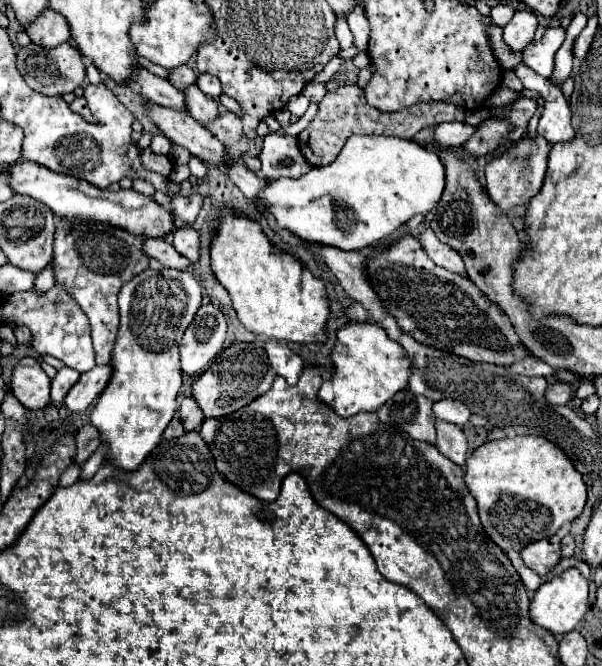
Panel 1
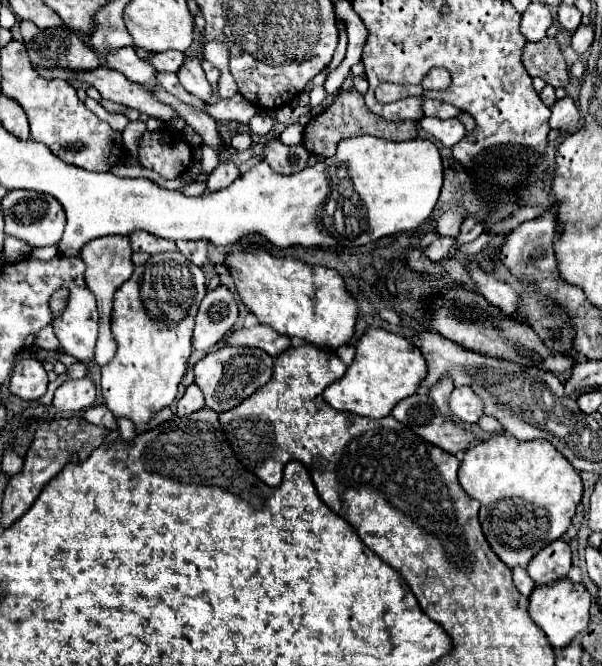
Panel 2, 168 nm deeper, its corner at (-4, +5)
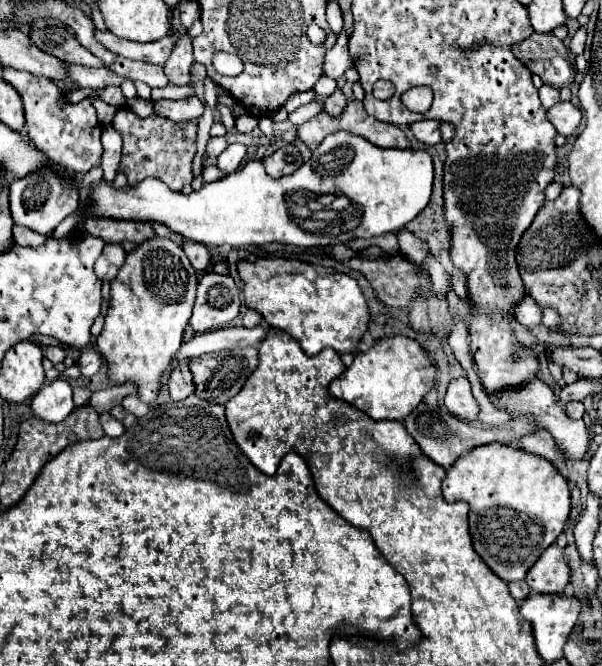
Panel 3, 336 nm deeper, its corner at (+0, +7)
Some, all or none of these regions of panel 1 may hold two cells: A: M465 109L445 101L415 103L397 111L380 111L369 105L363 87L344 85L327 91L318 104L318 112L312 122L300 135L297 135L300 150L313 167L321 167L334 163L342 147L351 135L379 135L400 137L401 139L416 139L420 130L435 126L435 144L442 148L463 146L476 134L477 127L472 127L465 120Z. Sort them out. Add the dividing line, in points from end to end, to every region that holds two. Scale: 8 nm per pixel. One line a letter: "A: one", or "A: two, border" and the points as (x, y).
A: two, border (463, 122), (453, 120), (439, 122), (434, 125)

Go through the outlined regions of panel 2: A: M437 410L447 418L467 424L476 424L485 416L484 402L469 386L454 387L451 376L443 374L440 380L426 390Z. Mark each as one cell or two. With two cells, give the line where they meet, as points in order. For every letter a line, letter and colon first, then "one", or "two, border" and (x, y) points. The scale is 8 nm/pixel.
A: two, border (454, 387), (448, 399), (449, 409), (453, 417)

